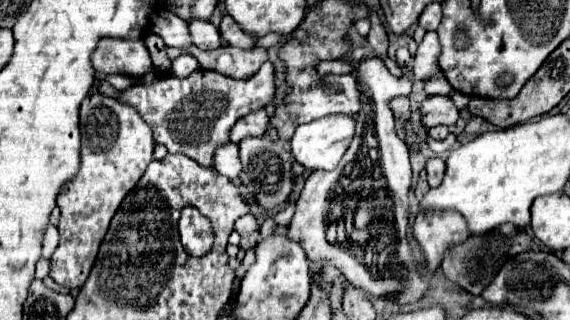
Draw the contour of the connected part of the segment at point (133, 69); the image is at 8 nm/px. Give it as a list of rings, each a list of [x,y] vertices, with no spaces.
[[[103,39],[93,57],[93,67],[105,75],[123,73],[131,77],[143,77],[153,71],[153,63],[149,51],[143,41],[119,41],[119,39]]]

